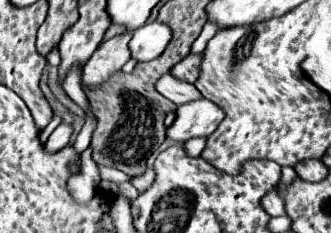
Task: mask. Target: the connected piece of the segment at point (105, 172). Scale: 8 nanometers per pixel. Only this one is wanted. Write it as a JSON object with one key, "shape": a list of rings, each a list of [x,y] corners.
{"shape":[[[98,165],[98,171],[100,171],[100,177],[102,179],[106,179],[106,181],[112,181],[112,183],[122,183],[122,181],[126,181],[126,179],[130,179],[128,175],[124,175],[122,171],[116,171],[116,169],[110,169],[110,167],[102,167],[102,165]]]}

